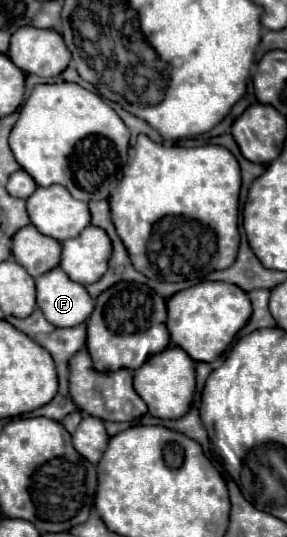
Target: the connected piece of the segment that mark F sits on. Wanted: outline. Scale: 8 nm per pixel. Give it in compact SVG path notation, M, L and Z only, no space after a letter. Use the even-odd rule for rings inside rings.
M57 266L37 278L37 306L53 326L77 326L89 318L95 302L83 284L69 280L69 276L65 276L65 272Z

